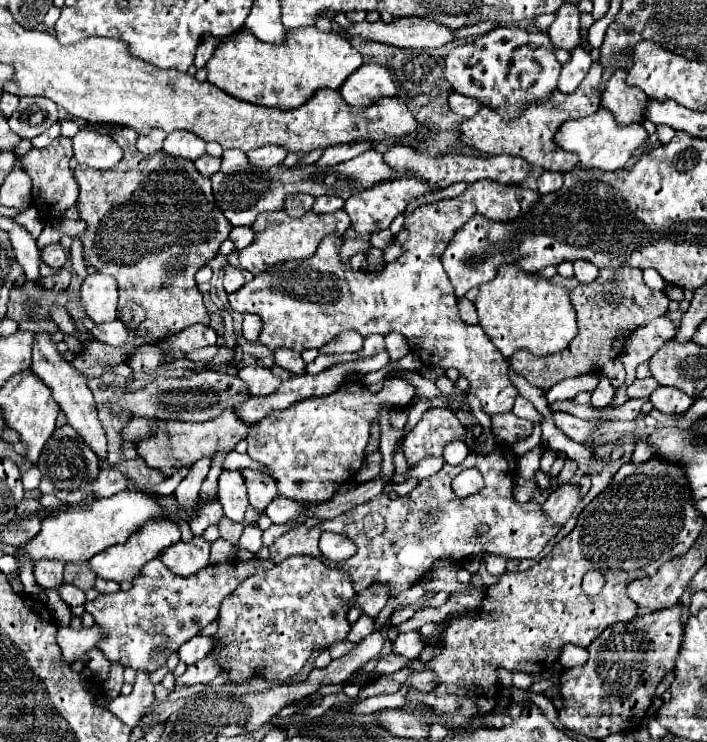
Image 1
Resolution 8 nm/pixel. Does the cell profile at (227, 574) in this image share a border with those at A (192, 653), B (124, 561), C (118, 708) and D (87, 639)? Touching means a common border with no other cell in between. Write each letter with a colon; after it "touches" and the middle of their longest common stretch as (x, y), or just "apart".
A: touches (186, 641)
B: touches (144, 565)
C: touches (144, 671)
D: touches (101, 632)

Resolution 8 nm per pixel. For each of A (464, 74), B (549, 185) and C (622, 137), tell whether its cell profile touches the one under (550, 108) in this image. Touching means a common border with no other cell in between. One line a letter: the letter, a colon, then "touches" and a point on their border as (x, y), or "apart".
A: touches (522, 112)
B: touches (554, 171)
C: touches (560, 125)

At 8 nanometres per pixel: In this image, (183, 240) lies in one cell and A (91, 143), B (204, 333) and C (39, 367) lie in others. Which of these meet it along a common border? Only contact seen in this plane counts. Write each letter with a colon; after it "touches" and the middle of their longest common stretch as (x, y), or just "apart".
A: touches (109, 167)
B: touches (183, 329)
C: touches (80, 372)

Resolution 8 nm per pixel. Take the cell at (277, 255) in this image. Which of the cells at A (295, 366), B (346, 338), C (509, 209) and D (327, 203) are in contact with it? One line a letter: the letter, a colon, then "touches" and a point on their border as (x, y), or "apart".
A: apart
B: apart
C: touches (302, 258)
D: touches (326, 213)

